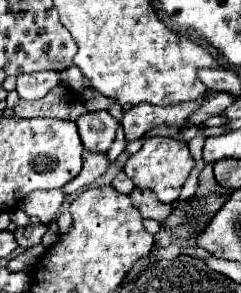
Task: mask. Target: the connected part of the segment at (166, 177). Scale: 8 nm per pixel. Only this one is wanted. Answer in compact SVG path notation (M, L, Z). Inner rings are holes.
M150 137L142 145L142 149L126 161L124 173L134 181L138 189L154 191L162 203L176 203L180 197L182 185L186 183L194 165L196 163L184 141L178 141L174 137Z

